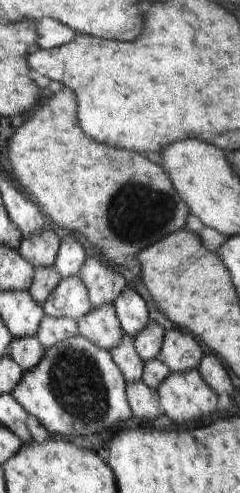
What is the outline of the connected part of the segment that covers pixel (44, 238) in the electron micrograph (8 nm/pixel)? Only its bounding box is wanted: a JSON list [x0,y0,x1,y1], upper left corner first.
[18,227,61,268]

